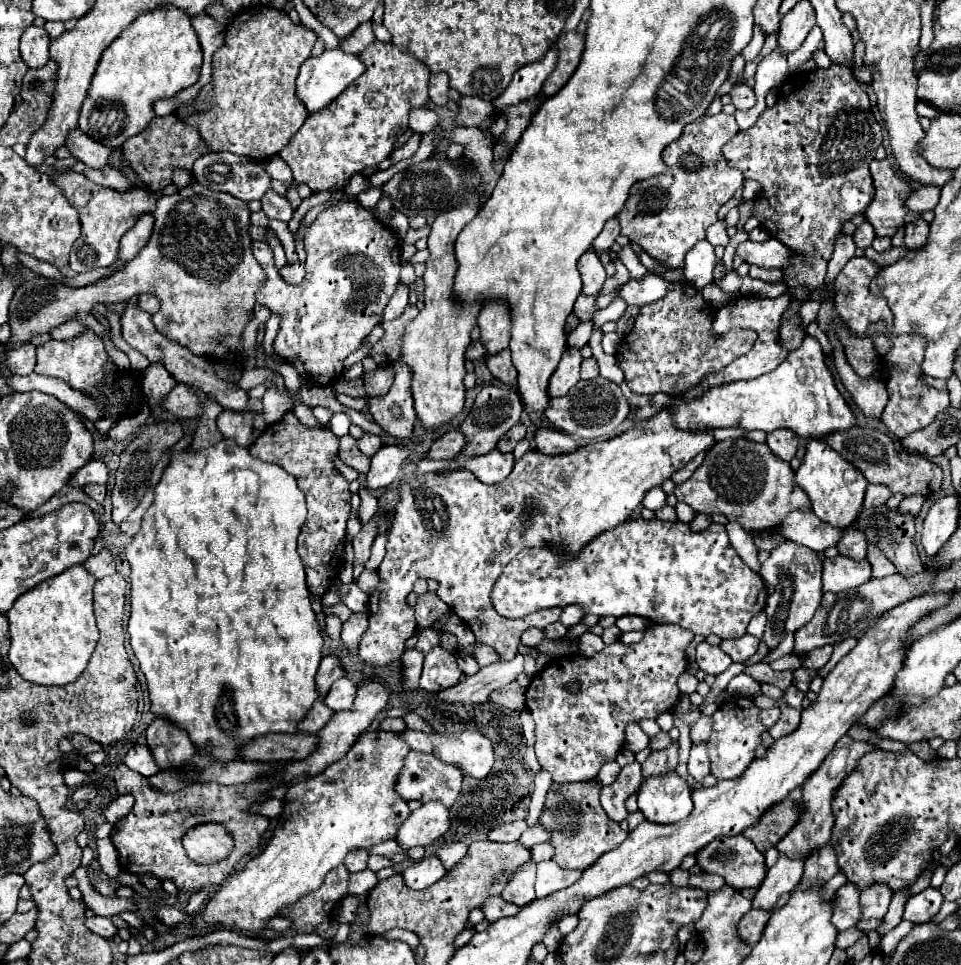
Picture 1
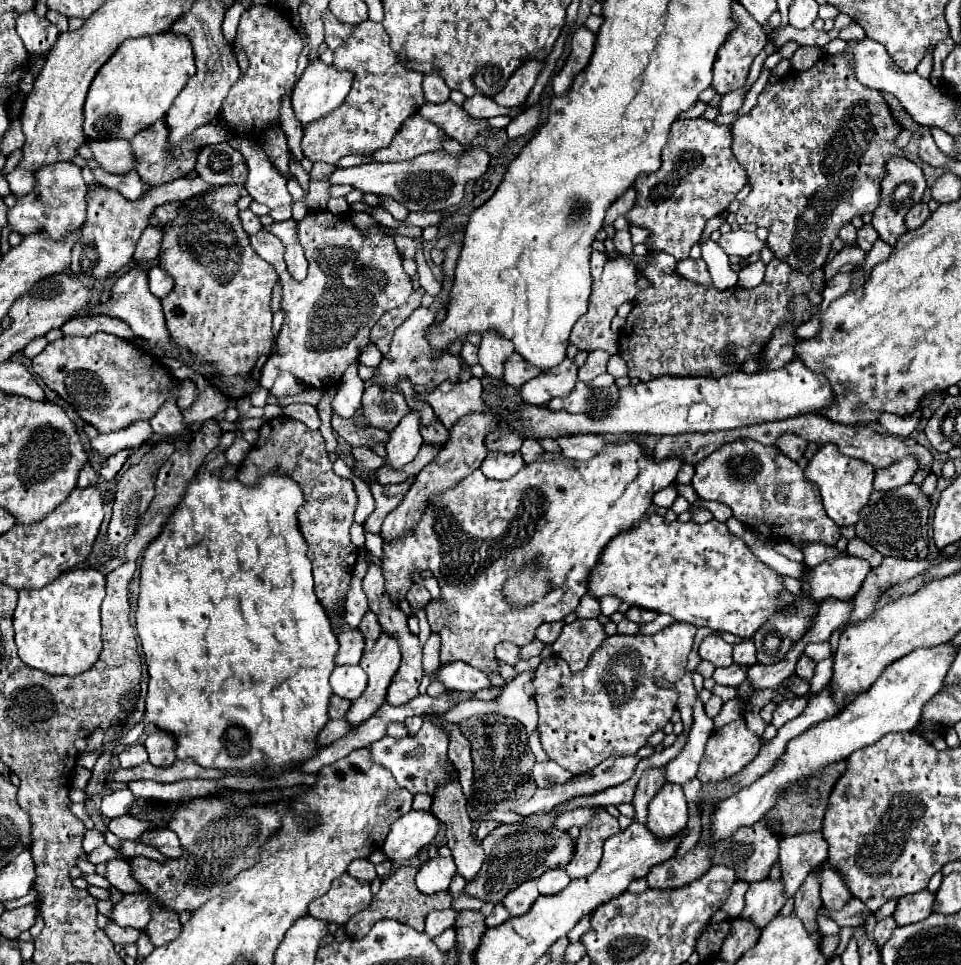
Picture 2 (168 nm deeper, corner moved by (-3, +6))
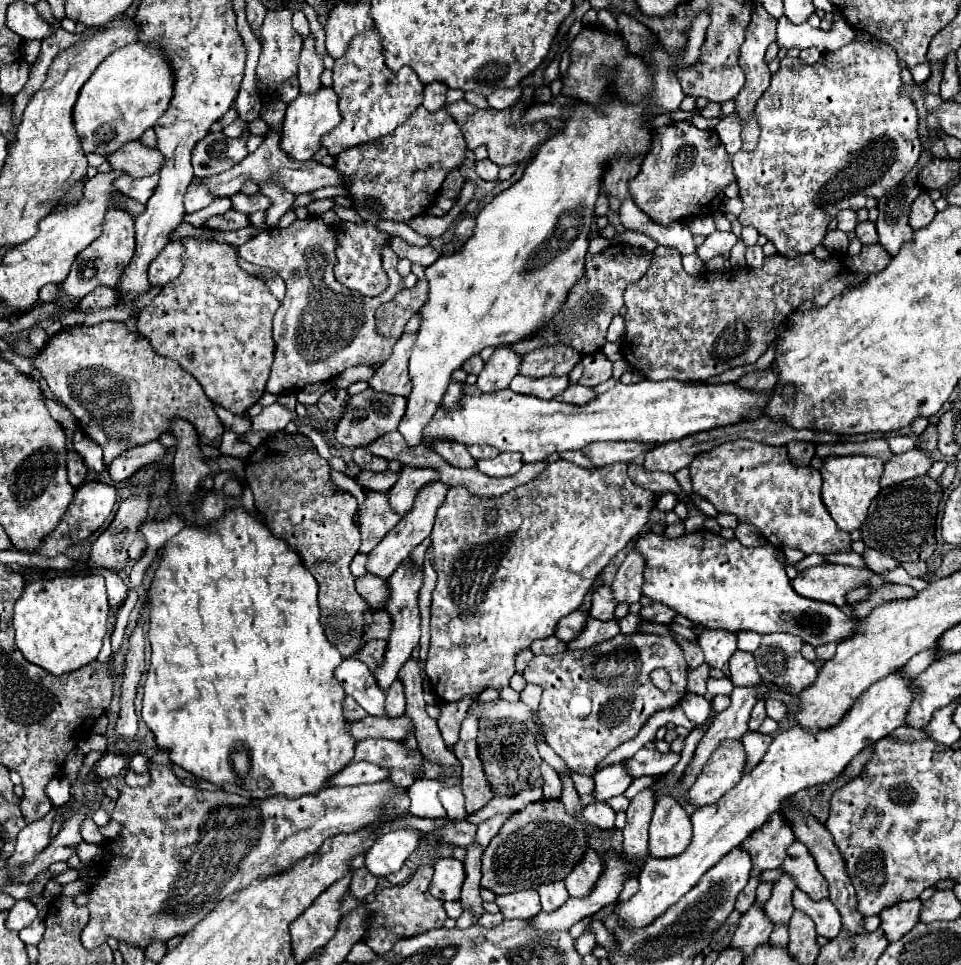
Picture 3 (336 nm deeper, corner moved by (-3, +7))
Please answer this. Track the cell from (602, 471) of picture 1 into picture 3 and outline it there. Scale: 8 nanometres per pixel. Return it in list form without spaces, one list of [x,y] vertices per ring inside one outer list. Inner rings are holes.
[[[557,460],[553,464],[549,464],[545,468],[545,472],[541,472],[541,476],[537,476],[533,482],[523,484],[499,498],[479,498],[473,496],[467,488],[463,486],[453,486],[449,488],[445,502],[439,506],[437,516],[435,516],[435,526],[431,532],[431,550],[433,550],[433,564],[435,570],[439,574],[437,580],[437,588],[433,592],[433,604],[431,604],[431,648],[429,648],[429,660],[425,664],[427,676],[431,680],[433,692],[441,702],[459,702],[463,698],[473,698],[477,694],[481,694],[485,688],[507,688],[509,686],[509,678],[515,674],[515,656],[529,648],[535,640],[539,638],[547,638],[555,634],[557,622],[561,618],[565,618],[567,614],[579,610],[579,606],[583,604],[585,594],[589,592],[593,580],[597,578],[597,574],[611,562],[611,558],[623,550],[633,538],[639,536],[639,532],[643,530],[643,526],[649,520],[649,512],[653,508],[653,492],[643,490],[639,486],[635,486],[629,476],[627,476],[627,464],[619,462],[619,464],[609,464],[597,470],[585,470],[573,462],[565,462],[565,460]],[[497,506],[499,508],[499,516],[495,524],[487,524],[485,522],[485,512],[489,508]]]

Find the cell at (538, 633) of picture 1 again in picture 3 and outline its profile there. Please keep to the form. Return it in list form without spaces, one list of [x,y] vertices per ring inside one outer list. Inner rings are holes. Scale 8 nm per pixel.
[[[577,610],[577,612],[571,612],[571,614],[565,616],[563,620],[559,620],[555,636],[557,636],[559,640],[563,640],[563,642],[571,642],[571,640],[575,640],[575,638],[579,636],[579,632],[583,632],[587,620],[589,620],[587,614],[579,612],[579,610]]]

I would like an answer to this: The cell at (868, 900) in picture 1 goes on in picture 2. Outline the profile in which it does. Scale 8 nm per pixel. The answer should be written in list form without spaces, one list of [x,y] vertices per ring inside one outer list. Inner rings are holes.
[[[853,897],[841,911],[837,911],[837,913],[833,913],[833,911],[827,911],[827,909],[819,909],[819,911],[825,911],[831,919],[835,919],[837,921],[837,925],[839,927],[857,927],[857,925],[861,925],[861,923],[867,923],[871,917],[873,917],[873,913],[867,909],[867,905],[863,905],[863,901],[859,901],[857,897]]]

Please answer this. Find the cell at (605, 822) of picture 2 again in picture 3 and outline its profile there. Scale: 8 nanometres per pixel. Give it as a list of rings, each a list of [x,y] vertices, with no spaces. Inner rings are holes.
[[[587,850],[587,854],[583,856],[583,860],[577,864],[577,868],[565,878],[565,888],[569,892],[569,896],[573,898],[583,898],[587,894],[591,894],[591,888],[595,886],[597,878],[601,876],[601,860],[597,856],[595,850]]]

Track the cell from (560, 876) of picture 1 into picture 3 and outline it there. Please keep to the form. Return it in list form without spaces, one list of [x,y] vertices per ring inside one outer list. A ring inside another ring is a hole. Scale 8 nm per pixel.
[[[563,882],[543,884],[539,888],[539,896],[541,896],[541,910],[543,912],[553,912],[555,908],[561,908],[565,904],[565,900],[569,898]]]

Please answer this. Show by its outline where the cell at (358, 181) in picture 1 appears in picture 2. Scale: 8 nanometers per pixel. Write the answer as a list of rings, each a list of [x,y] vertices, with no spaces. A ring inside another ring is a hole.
[[[331,197],[327,203],[327,209],[336,215],[343,215],[349,211],[349,203],[345,197],[339,197],[339,199]]]

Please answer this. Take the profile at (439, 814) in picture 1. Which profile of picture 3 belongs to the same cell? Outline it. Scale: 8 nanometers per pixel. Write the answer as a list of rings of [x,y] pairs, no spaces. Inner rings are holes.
[[[413,828],[387,832],[365,852],[365,868],[377,878],[385,878],[397,872],[417,846],[419,832]]]

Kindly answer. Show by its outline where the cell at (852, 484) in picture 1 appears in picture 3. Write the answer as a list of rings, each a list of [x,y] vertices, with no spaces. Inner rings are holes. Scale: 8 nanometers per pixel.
[[[829,456],[821,468],[823,490],[821,498],[827,506],[831,518],[845,532],[859,530],[863,520],[867,518],[867,510],[871,500],[879,494],[879,478],[883,474],[883,462],[873,456]]]

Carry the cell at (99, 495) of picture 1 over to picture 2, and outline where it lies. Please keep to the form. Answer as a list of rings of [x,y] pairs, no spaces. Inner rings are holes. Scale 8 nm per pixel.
[[[87,463],[83,469],[81,469],[81,473],[79,473],[79,481],[77,481],[77,487],[91,487],[91,485],[97,485],[97,473],[95,473],[95,469]]]

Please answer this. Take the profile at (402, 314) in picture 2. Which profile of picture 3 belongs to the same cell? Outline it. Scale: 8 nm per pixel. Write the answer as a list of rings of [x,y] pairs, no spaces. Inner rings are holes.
[[[419,280],[415,288],[401,290],[393,300],[383,304],[381,312],[377,310],[377,328],[383,332],[381,336],[399,338],[403,334],[407,320],[423,306],[427,290],[429,290],[427,280]]]

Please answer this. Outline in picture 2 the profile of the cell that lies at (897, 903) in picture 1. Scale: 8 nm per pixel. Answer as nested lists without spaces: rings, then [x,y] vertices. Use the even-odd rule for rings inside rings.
[[[885,917],[885,919],[877,921],[873,933],[875,933],[875,941],[877,941],[879,947],[883,947],[883,945],[889,941],[889,937],[891,937],[891,933],[893,933],[895,927],[897,927],[895,917]]]

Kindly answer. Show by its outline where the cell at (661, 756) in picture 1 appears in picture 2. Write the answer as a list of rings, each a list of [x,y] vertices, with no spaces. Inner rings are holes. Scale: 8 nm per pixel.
[[[649,767],[643,771],[639,785],[637,785],[637,791],[635,791],[635,799],[633,799],[633,805],[637,811],[635,821],[641,821],[641,823],[647,821],[647,803],[665,783],[663,769],[667,769],[667,767]]]

